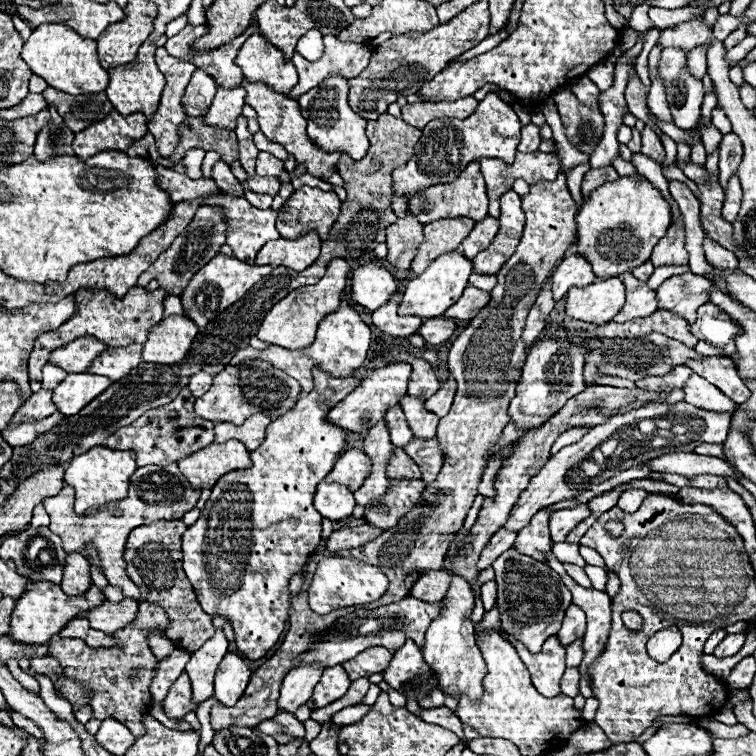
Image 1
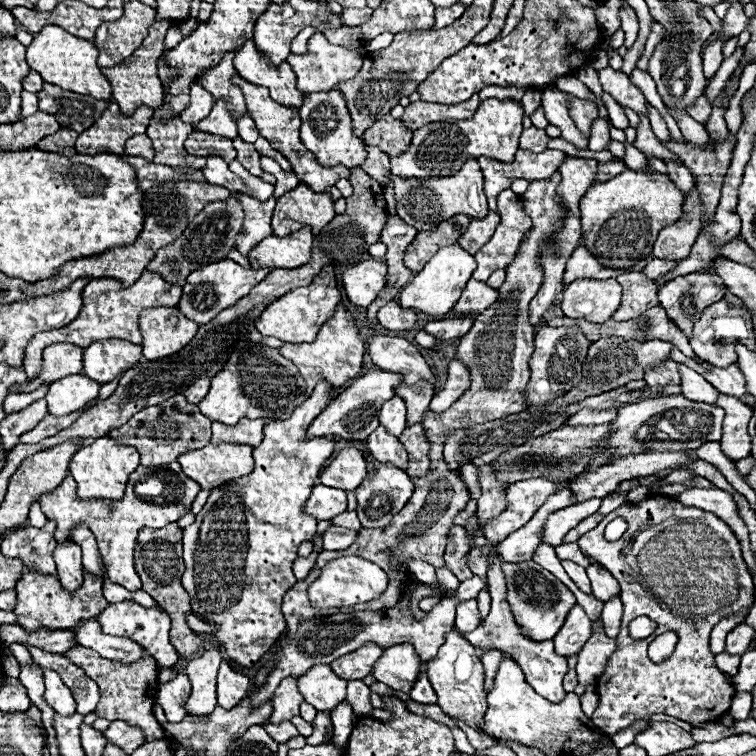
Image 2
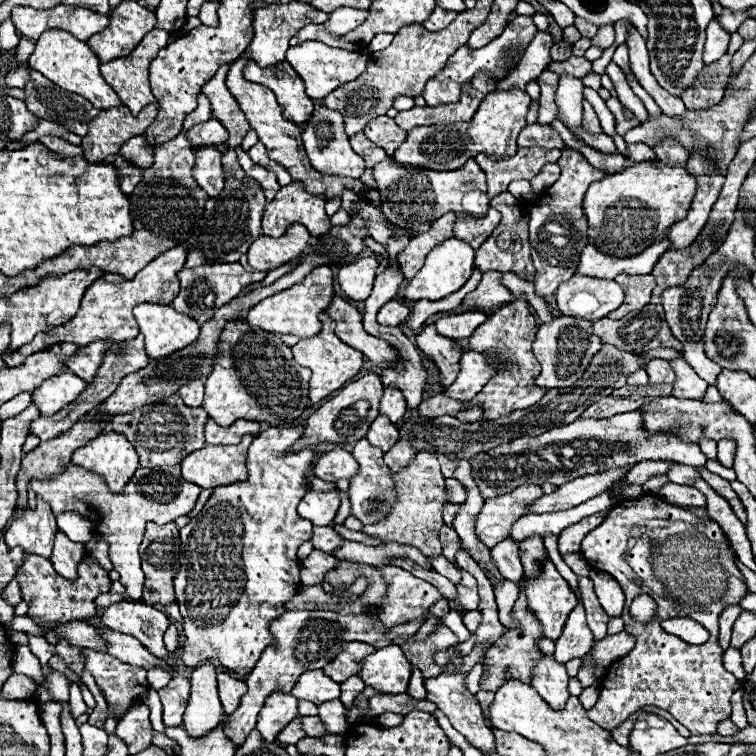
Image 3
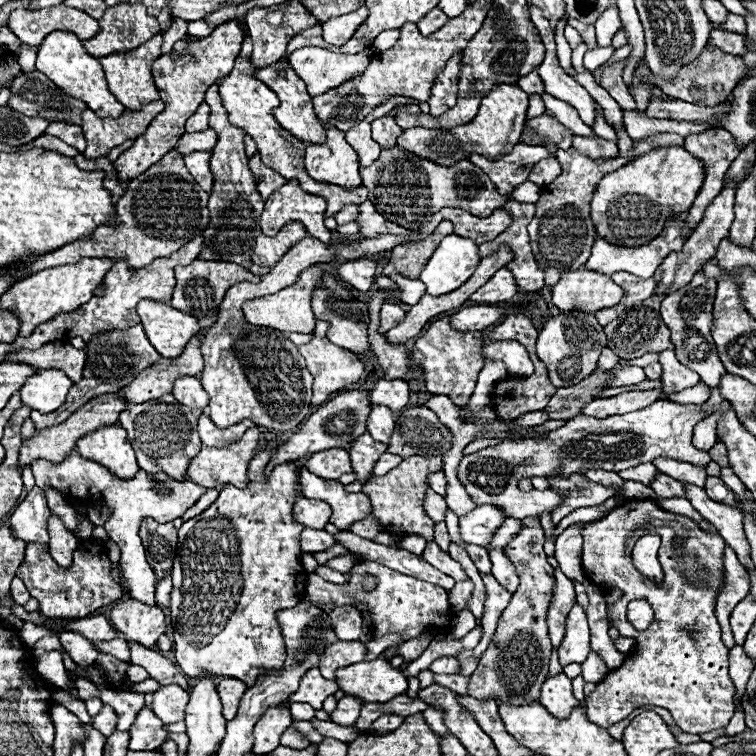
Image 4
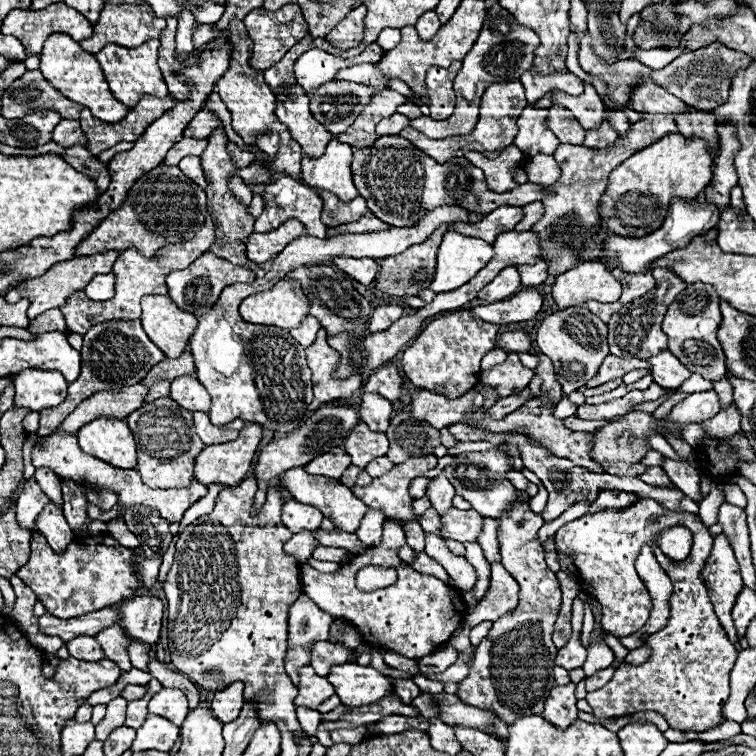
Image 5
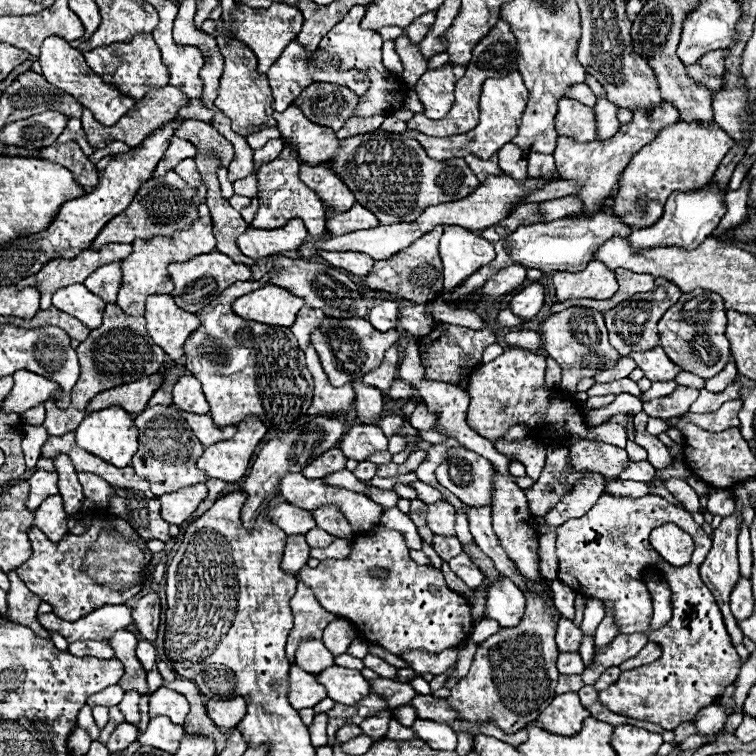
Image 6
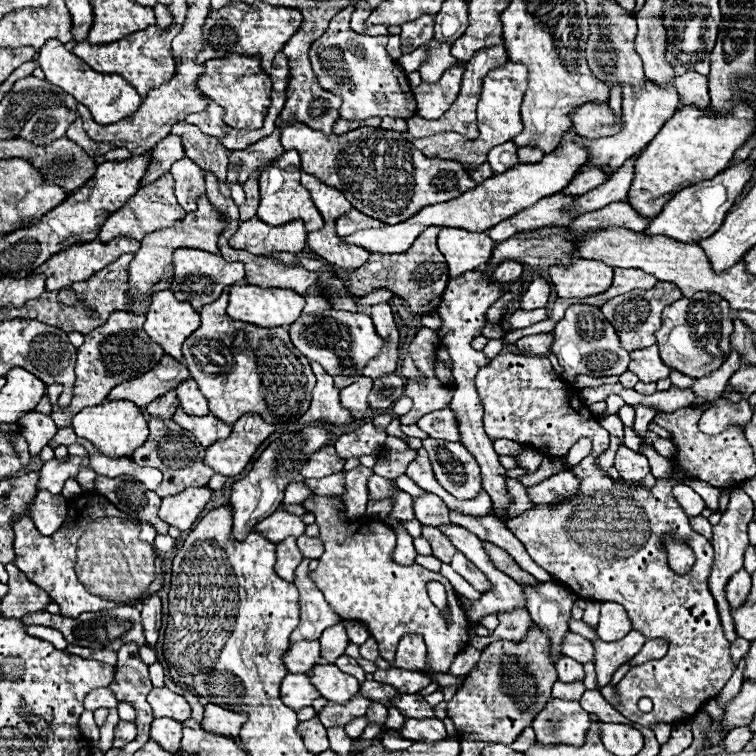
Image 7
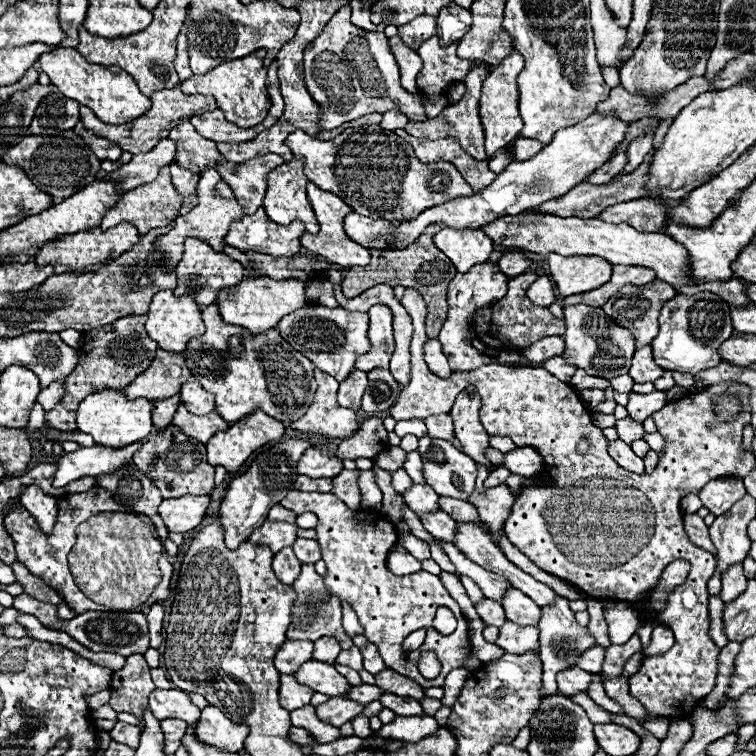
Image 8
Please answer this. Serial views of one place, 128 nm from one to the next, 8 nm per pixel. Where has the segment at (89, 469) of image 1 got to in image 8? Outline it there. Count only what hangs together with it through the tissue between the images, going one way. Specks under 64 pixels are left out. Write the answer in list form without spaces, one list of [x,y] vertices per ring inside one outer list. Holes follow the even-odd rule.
[[[104,390],[90,394],[84,398],[78,406],[76,426],[80,432],[92,434],[96,444],[110,446],[110,448],[124,448],[128,444],[134,444],[142,438],[146,438],[152,432],[152,418],[150,418],[152,402],[140,398],[140,400],[128,400],[118,390]]]

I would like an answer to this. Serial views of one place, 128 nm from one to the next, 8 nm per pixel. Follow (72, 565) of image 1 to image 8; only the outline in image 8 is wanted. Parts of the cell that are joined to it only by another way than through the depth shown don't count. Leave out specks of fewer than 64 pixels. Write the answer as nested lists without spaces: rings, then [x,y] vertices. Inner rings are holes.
[[[28,486],[20,494],[20,502],[36,518],[40,530],[50,534],[56,522],[56,514],[58,514],[58,498],[44,494],[38,486]]]

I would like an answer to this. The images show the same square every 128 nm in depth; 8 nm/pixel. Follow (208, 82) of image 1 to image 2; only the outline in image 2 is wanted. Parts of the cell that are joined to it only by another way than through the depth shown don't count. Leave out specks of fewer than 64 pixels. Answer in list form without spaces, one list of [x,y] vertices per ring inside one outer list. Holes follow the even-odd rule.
[[[192,82],[190,84],[190,102],[188,106],[180,112],[180,118],[184,122],[190,122],[190,124],[196,124],[200,122],[200,118],[208,116],[210,110],[214,106],[214,98],[208,90],[204,90],[198,82]]]

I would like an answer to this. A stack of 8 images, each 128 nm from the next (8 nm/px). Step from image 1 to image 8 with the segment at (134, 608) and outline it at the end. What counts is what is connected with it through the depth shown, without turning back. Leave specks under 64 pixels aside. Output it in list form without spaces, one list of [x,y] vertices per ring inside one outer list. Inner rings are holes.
[[[160,602],[152,604],[146,618],[148,618],[148,626],[150,626],[150,646],[160,648],[160,644],[162,644],[162,618],[164,618],[162,604]]]

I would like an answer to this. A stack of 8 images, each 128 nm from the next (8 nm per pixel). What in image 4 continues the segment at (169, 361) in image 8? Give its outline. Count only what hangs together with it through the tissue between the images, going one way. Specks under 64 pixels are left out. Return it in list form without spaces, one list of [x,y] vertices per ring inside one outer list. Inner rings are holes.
[[[104,394],[100,398],[92,398],[92,402],[86,402],[80,410],[76,410],[76,414],[72,414],[72,418],[68,418],[68,422],[62,422],[60,426],[54,426],[52,430],[46,430],[44,434],[36,432],[28,442],[24,442],[22,450],[20,450],[20,470],[24,470],[26,466],[30,466],[36,460],[64,462],[64,458],[76,448],[76,442],[82,436],[86,436],[90,432],[96,432],[102,426],[116,424],[116,418],[122,410],[126,410],[126,402],[118,394]]]

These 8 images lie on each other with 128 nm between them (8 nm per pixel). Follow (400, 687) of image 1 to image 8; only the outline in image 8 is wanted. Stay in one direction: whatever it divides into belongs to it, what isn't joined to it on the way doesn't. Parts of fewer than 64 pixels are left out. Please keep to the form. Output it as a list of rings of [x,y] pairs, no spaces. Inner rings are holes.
[[[308,660],[296,672],[296,678],[304,682],[304,686],[312,686],[312,690],[326,696],[344,696],[350,690],[348,680],[336,672],[332,664]]]

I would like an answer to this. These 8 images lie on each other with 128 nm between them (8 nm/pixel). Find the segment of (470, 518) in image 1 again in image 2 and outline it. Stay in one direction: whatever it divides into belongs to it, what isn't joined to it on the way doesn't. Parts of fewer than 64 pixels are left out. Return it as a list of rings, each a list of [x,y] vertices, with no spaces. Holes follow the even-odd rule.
[[[470,500],[468,506],[454,518],[454,524],[458,524],[458,526],[466,526],[468,520],[476,514],[476,508],[478,508],[478,502],[476,502],[476,500]]]

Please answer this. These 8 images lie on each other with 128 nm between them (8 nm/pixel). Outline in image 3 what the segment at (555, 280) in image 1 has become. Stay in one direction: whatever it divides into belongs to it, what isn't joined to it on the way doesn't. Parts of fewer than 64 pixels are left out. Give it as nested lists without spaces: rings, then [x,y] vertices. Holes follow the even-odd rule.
[[[660,240],[652,244],[648,250],[644,250],[644,254],[638,254],[636,258],[612,258],[600,254],[600,250],[588,244],[580,254],[580,264],[576,268],[576,274],[604,278],[604,280],[614,280],[618,274],[632,274],[632,276],[650,274],[652,266],[666,250],[668,250],[668,240]]]

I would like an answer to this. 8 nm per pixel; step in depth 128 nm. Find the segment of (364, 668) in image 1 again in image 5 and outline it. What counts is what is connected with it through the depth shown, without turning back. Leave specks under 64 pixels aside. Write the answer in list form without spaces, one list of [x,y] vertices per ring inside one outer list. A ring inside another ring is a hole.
[[[326,640],[326,642],[316,642],[316,646],[312,646],[310,666],[316,670],[316,674],[326,676],[328,670],[336,666],[336,662],[348,662],[350,658],[354,658],[354,650],[346,648],[344,644],[334,644]]]

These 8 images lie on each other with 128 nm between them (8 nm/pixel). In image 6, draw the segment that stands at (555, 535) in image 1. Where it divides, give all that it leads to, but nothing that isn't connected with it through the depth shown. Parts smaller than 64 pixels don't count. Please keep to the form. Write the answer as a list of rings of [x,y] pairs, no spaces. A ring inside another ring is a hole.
[[[466,506],[468,518],[470,518],[470,532],[476,540],[476,544],[480,546],[480,550],[494,562],[496,570],[508,578],[512,578],[512,582],[516,582],[516,586],[524,588],[524,578],[520,578],[516,566],[512,564],[512,560],[504,554],[502,546],[498,544],[498,538],[492,530],[492,518],[490,518],[490,506]]]

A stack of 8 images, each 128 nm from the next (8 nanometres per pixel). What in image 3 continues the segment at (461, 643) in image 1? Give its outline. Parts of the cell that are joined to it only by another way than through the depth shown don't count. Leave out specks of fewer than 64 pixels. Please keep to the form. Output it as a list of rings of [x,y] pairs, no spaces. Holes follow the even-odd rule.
[[[454,652],[454,656],[450,658],[450,662],[444,666],[444,670],[436,676],[436,678],[428,678],[426,680],[426,690],[428,690],[428,700],[436,702],[436,706],[440,706],[440,710],[450,718],[452,726],[466,736],[466,740],[476,746],[478,750],[486,752],[494,752],[494,734],[490,730],[490,726],[486,724],[486,718],[482,714],[482,708],[476,700],[474,694],[468,692],[466,688],[466,676],[464,672],[458,672],[458,666],[462,664],[462,654]]]

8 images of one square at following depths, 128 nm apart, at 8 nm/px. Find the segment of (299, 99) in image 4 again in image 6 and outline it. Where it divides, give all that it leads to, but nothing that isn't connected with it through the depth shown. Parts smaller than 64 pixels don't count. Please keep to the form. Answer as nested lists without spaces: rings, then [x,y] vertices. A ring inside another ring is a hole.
[[[290,106],[284,112],[274,112],[274,118],[278,120],[282,138],[296,144],[300,160],[310,166],[316,166],[316,162],[326,162],[340,148],[334,132],[310,122],[298,106]]]

